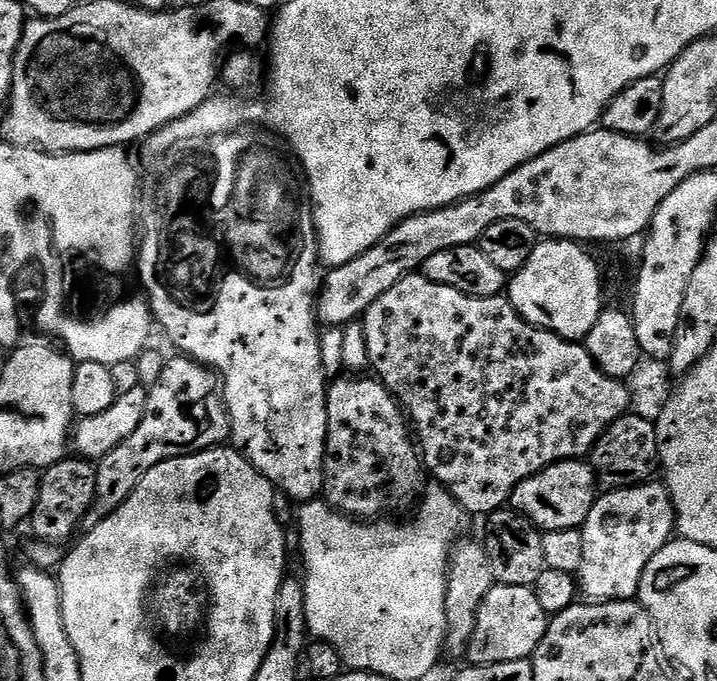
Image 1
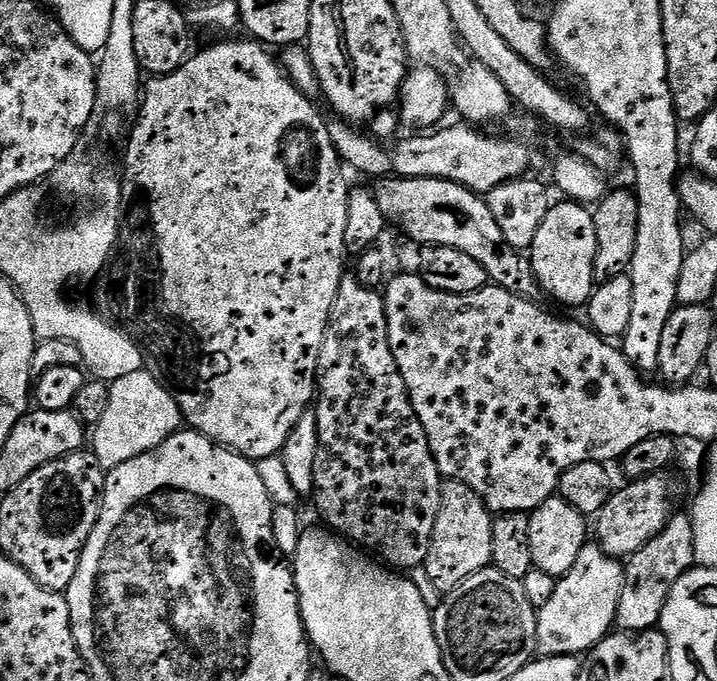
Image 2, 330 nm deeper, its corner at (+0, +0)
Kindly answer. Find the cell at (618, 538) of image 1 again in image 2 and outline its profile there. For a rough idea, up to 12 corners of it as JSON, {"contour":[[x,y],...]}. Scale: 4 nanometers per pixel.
{"contour":[[584,545],[538,609],[538,652],[587,654],[613,631],[624,564]]}

